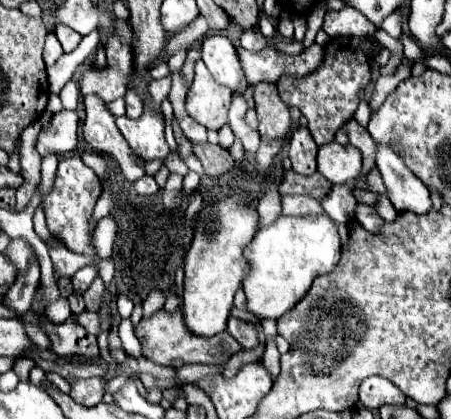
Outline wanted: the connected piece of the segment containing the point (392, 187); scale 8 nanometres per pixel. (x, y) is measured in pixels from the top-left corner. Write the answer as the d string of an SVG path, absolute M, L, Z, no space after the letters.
M377 145L375 163L387 185L387 195L397 211L413 211L421 215L431 209L429 189L409 171L409 167L405 167L401 157L389 145Z

